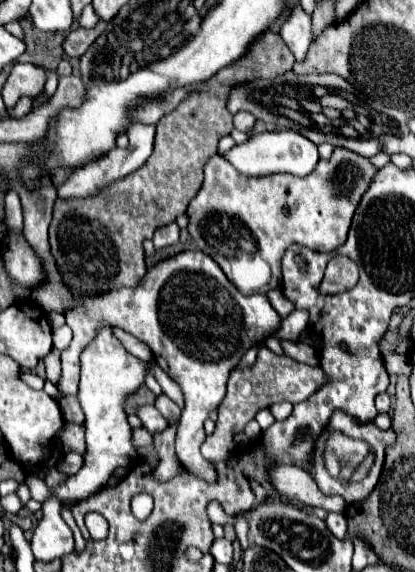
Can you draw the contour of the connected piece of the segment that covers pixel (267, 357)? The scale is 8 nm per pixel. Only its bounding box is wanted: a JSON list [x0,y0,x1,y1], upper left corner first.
[202,346,324,462]

